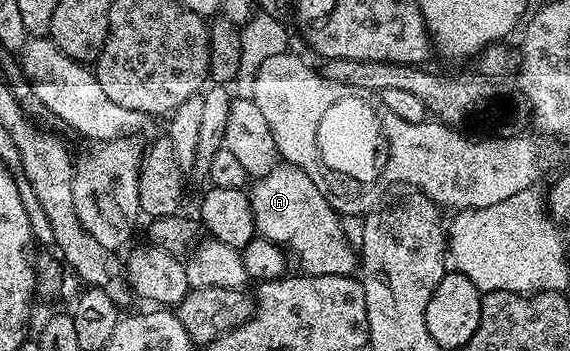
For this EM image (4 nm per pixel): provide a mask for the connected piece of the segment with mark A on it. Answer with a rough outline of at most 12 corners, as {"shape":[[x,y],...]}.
{"shape":[[300,168],[249,187],[257,237],[302,274],[348,274],[343,219]]}

